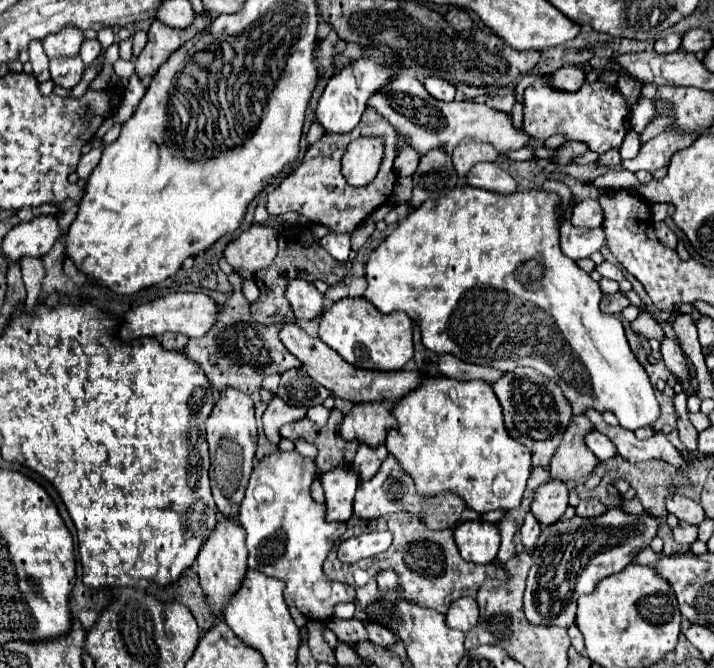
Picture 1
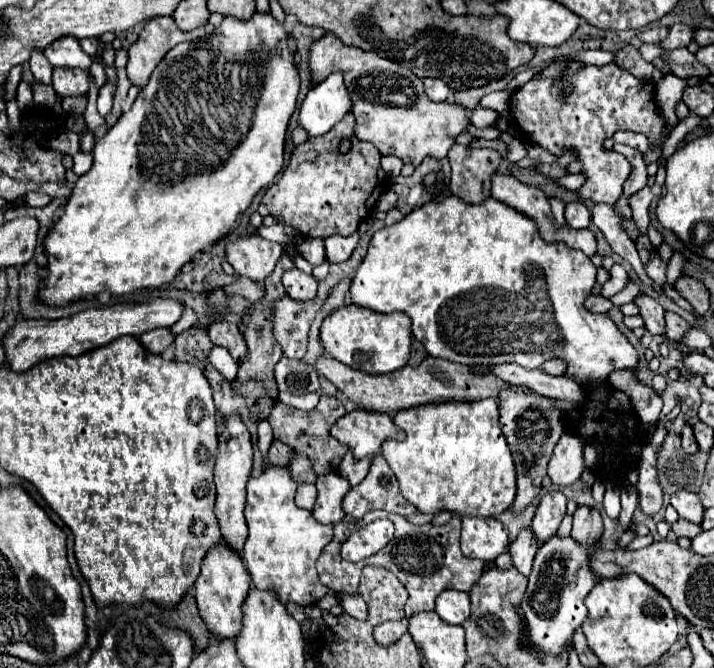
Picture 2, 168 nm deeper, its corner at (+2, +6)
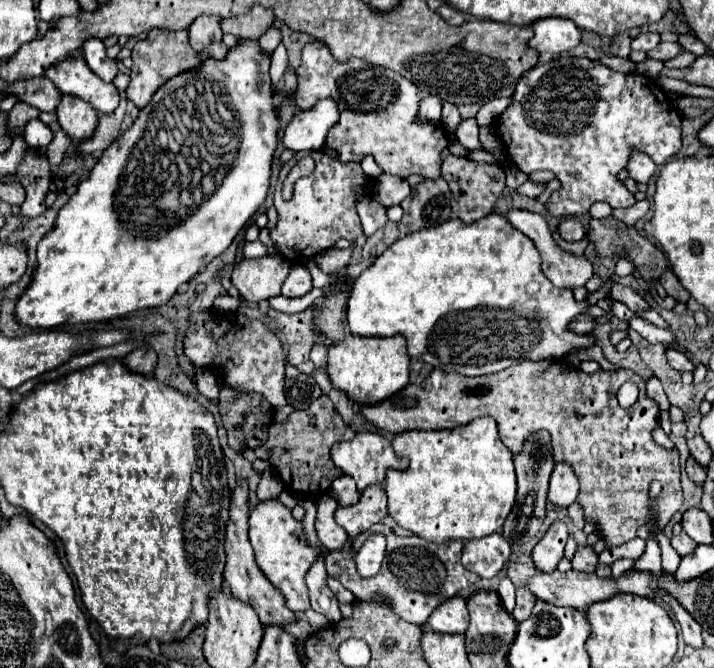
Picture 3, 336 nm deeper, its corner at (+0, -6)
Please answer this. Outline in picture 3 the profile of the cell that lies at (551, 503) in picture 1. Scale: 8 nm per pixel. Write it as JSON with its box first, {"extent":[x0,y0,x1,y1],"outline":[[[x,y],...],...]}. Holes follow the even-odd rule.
{"extent":[532,522,568,572],"outline":[[[554,522],[550,530],[544,534],[544,538],[536,544],[532,552],[532,560],[540,572],[554,572],[558,562],[564,556],[564,546],[566,546],[568,530],[566,524]]]}

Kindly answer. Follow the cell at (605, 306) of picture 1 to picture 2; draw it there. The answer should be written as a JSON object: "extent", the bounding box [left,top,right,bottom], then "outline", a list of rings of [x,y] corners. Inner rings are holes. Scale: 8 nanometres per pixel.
{"extent":[586,294,614,314],"outline":[[[600,294],[600,296],[588,296],[588,298],[586,298],[586,308],[588,308],[590,312],[602,312],[602,314],[606,314],[612,306],[614,306],[614,304],[612,304],[608,298],[604,298],[602,294]]]}

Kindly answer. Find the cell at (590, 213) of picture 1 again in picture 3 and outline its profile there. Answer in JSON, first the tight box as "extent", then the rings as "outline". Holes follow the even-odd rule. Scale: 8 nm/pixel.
{"extent":[558,218,586,242],"outline":[[[564,218],[558,224],[558,234],[568,242],[576,242],[576,240],[582,240],[586,236],[586,228],[576,218]]]}

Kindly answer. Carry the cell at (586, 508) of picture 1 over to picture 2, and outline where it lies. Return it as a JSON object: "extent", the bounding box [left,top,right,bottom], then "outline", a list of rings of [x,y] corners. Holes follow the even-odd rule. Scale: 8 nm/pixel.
{"extent":[572,506,602,544],"outline":[[[578,506],[574,512],[572,536],[584,544],[598,540],[602,536],[602,514],[600,514],[600,510],[590,508],[590,506]]]}

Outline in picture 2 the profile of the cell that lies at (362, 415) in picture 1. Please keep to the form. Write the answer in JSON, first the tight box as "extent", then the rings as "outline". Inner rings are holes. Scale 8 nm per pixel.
{"extent":[332,410,404,458],"outline":[[[352,410],[332,426],[332,436],[348,444],[354,458],[374,456],[386,438],[404,440],[404,432],[398,430],[390,414],[372,410]]]}

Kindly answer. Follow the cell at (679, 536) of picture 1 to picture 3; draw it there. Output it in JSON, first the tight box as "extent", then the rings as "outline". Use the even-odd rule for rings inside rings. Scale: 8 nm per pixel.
{"extent":[672,532,696,556],"outline":[[[684,532],[678,536],[672,536],[672,546],[680,556],[688,556],[692,550],[696,550],[696,542],[692,542],[690,536]]]}

